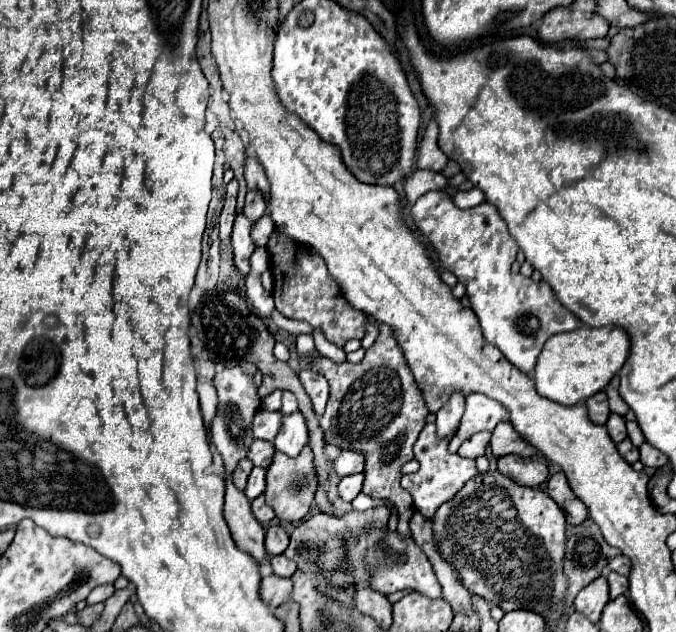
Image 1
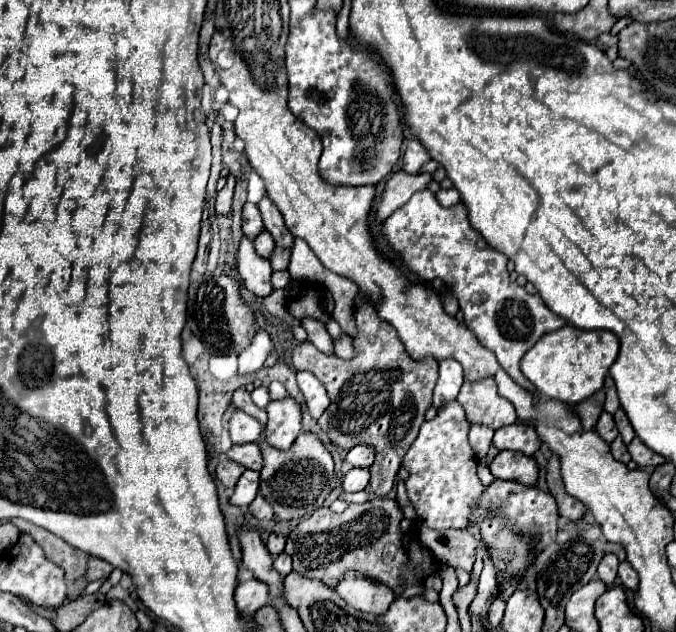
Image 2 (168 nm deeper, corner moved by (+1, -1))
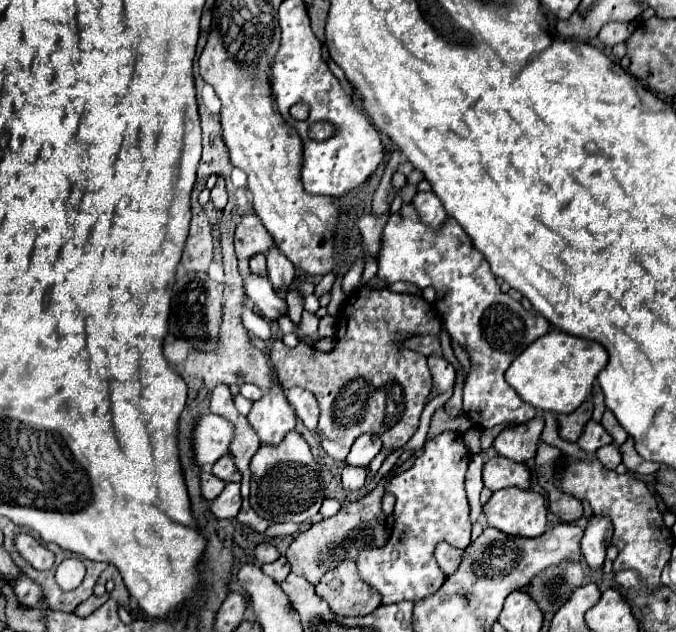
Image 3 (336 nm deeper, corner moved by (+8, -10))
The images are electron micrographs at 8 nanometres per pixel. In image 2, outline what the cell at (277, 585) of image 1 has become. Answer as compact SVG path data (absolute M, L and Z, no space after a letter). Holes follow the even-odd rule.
M251 578L237 586L235 602L241 614L253 616L259 608L269 604L269 586L257 578Z

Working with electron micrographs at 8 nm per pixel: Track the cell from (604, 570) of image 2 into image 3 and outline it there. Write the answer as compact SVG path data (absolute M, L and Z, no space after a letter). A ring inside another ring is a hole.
M592 515L588 519L588 527L580 539L582 555L590 569L600 569L606 557L606 549L612 539L612 521L604 515Z

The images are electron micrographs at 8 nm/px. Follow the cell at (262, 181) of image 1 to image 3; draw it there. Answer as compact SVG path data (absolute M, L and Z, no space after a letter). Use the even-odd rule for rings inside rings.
M276 245L268 251L266 259L268 259L268 281L272 283L274 291L286 291L296 277L294 265L280 253Z

